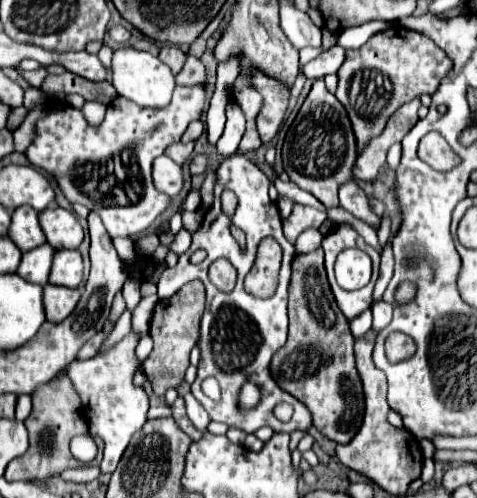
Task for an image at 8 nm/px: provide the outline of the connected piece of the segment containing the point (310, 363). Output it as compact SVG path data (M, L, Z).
M323 249L313 253L297 253L293 259L293 277L289 291L289 339L275 353L271 361L271 373L279 387L297 397L311 411L313 425L329 439L337 443L349 443L359 431L363 419L363 389L355 369L353 357L353 335L349 331L349 321L337 309L337 301L327 281L327 273L323 267Z

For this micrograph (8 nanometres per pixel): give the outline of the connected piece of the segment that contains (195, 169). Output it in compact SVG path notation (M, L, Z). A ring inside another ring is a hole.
M201 153L197 157L193 157L189 169L191 169L191 175L197 175L197 173L205 173L209 167L209 155L207 153Z

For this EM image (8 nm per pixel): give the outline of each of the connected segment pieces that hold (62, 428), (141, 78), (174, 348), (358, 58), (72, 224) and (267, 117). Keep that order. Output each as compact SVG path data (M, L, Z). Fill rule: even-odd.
M67 375L55 377L47 385L39 387L33 395L33 411L25 419L25 427L29 431L29 449L23 457L13 459L5 469L7 481L33 481L33 479L51 479L69 467L79 467L81 463L71 455L69 441L75 435L87 435L87 421L81 413L79 395L75 393Z
M121 47L113 53L113 87L121 97L127 97L135 101L139 107L151 107L151 109L161 109L171 103L173 89L175 89L175 75L171 69L161 63L155 55L147 51L137 51L133 47Z
M197 279L183 285L167 301L167 305L157 303L153 311L153 319L151 319L151 329L149 329L149 335L155 345L153 345L151 355L141 363L143 373L147 375L157 395L165 395L169 387L177 387L183 381L185 369L189 367L189 353L193 345L199 341L199 321L201 321L203 309L205 309L205 287Z
M395 25L373 35L363 47L349 49L339 69L339 85L335 97L347 109L357 137L357 153L365 149L369 139L377 137L387 119L405 103L423 93L435 93L441 79L453 69L453 61L427 35Z
M49 207L39 213L39 223L53 249L77 249L83 241L83 227L73 211Z
M255 77L255 87L263 93L263 109L257 117L257 129L261 141L269 143L283 121L289 93L283 93L283 89L279 89L279 85L271 81L271 77Z

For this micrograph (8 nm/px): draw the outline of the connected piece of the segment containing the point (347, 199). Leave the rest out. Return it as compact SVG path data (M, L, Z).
M351 181L347 185L341 185L341 189L339 189L339 205L345 211L353 213L357 219L367 221L371 227L379 229L379 217L367 209L367 195L357 183Z

